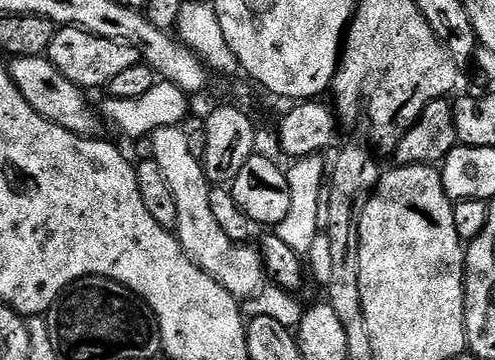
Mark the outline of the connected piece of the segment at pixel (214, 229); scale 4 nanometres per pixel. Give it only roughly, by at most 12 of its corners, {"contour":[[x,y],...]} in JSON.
{"contour":[[181,126],[148,140],[176,200],[182,250],[233,298],[268,282],[253,245],[228,240],[212,183]]}

